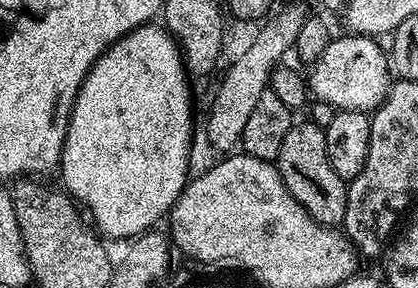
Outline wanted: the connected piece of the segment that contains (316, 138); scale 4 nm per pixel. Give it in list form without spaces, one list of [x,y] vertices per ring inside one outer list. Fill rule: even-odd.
[[[298,120],[283,138],[283,147],[279,147],[275,164],[287,191],[291,191],[293,198],[305,208],[311,219],[330,227],[344,222],[349,186],[343,178],[335,175],[335,167],[331,167],[331,159],[327,159],[325,130],[311,120]]]

